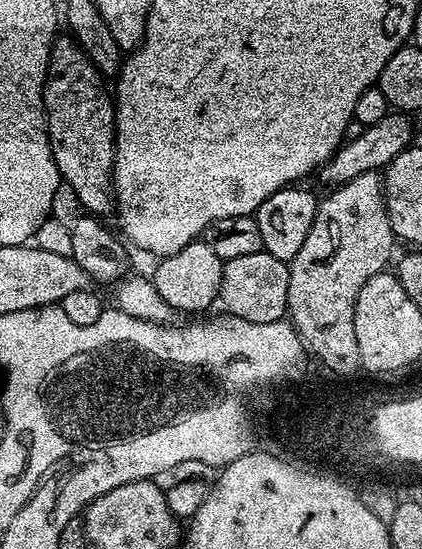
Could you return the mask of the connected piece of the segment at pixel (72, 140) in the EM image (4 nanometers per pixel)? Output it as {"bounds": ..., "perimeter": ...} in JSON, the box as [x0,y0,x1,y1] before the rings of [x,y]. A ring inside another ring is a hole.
{"bounds":[44,37,116,217],"perimeter":[[[60,37],[52,44],[48,58],[48,78],[44,80],[44,118],[48,129],[48,144],[58,165],[61,180],[76,194],[76,199],[92,217],[111,216],[114,211],[112,166],[116,160],[116,108],[113,96],[104,88],[105,76],[93,65],[90,57],[71,37]]]}

